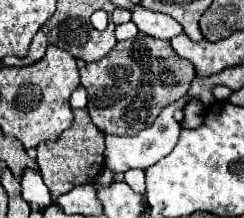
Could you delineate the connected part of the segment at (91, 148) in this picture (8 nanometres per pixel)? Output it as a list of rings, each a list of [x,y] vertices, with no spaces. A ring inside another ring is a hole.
[[[74,109],[74,123],[68,131],[60,135],[60,139],[40,143],[38,151],[38,167],[44,183],[48,185],[52,197],[60,197],[72,191],[78,185],[92,183],[94,175],[102,171],[104,165],[104,133],[90,121],[86,109]]]

